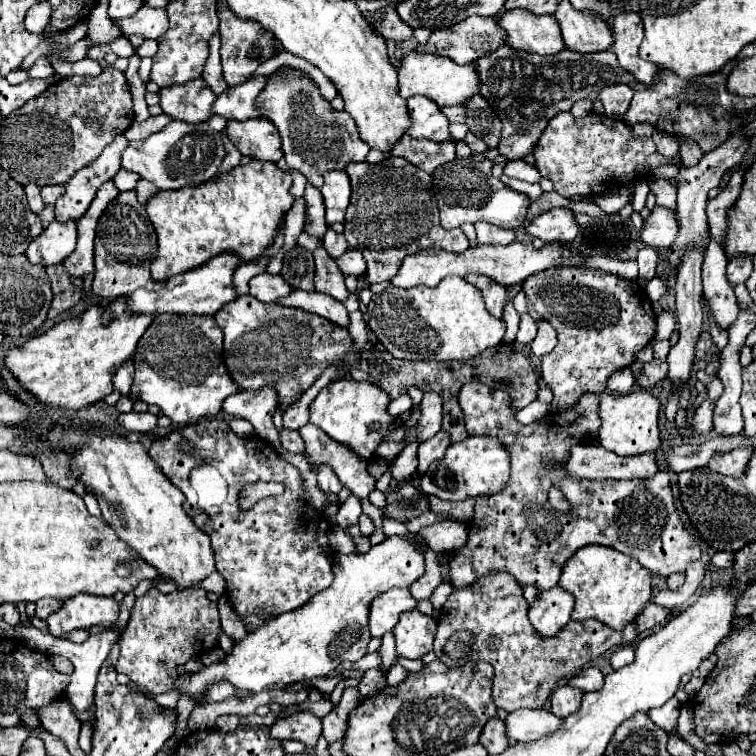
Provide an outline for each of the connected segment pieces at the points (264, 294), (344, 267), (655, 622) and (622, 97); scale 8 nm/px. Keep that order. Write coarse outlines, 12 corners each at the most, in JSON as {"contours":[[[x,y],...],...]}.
{"contours":[[[257,274],[249,294],[261,302],[277,302],[291,286],[277,274]],[[347,250],[335,262],[345,276],[361,278],[367,270],[359,250]],[[649,602],[635,618],[637,628],[643,632],[671,616],[671,610]],[[613,84],[599,92],[605,114],[621,118],[631,104],[633,90]]]}

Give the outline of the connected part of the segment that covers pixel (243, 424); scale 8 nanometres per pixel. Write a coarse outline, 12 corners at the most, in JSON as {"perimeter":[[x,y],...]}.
{"perimeter":[[241,418],[229,420],[237,436],[249,438],[255,434],[251,422]]}

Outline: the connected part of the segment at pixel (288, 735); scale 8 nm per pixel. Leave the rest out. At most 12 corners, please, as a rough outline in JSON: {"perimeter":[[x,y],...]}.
{"perimeter":[[271,704],[277,714],[271,736],[299,740],[315,748],[321,718],[309,710],[285,714],[287,706]]}

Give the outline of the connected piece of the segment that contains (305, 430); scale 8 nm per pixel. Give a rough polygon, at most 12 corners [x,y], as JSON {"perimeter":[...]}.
{"perimeter":[[305,424],[305,458],[329,464],[343,486],[359,498],[375,490],[365,458],[331,442]]}

